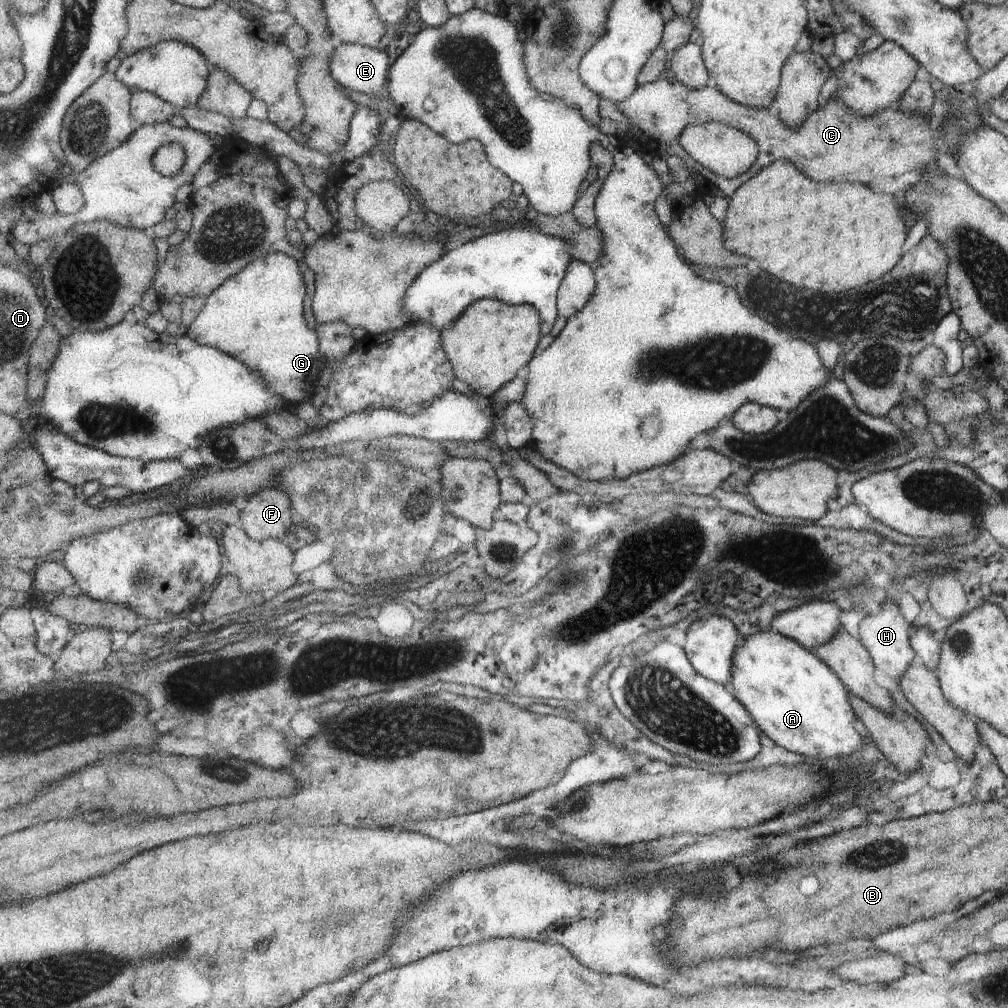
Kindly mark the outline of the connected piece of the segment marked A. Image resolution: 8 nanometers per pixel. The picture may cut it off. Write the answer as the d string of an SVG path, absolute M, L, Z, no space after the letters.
M771 628L763 630L763 632L755 632L755 634L745 636L745 638L742 638L742 645L735 647L733 651L729 674L728 688L735 698L738 699L739 704L742 704L743 708L746 708L747 712L750 712L751 716L754 717L755 724L759 725L759 730L781 748L808 759L845 758L845 756L851 756L851 754L855 754L855 752L861 752L861 750L863 750L863 739L857 733L857 730L851 726L856 718L855 714L851 712L851 706L849 706L847 692L845 692L846 688L843 686L843 683L822 660L819 660L819 657L815 656L809 649L797 644L795 640L791 640L791 638L787 638L783 636L783 634L779 634L779 632L775 632L775 630Z

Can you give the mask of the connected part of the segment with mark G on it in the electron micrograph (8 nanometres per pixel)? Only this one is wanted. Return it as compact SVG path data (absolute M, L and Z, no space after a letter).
M271 253L258 258L206 299L207 306L191 324L191 328L186 329L187 335L199 344L230 354L247 364L253 372L259 372L259 376L263 376L263 380L267 382L267 388L278 393L287 406L310 401L317 394L319 378L327 361L319 350L318 332L307 324L304 307L306 281L295 259L283 253Z

